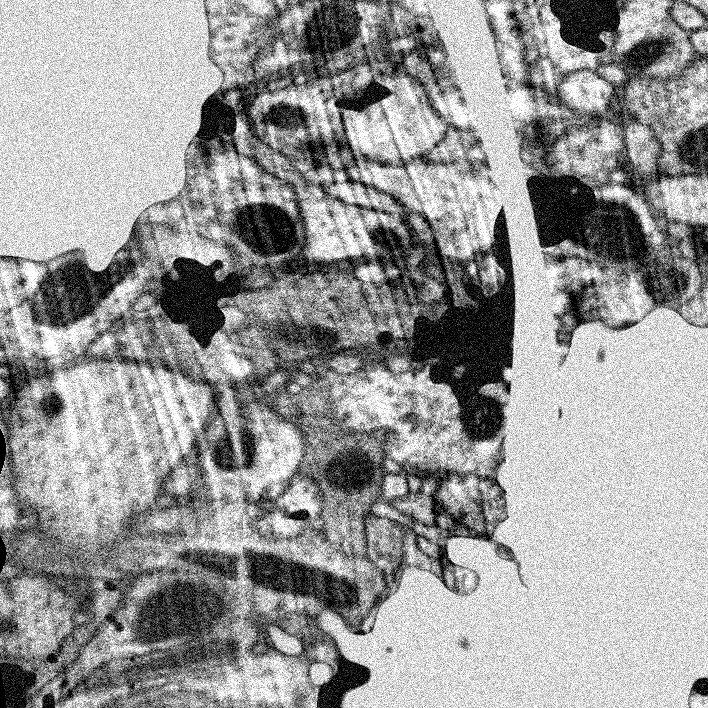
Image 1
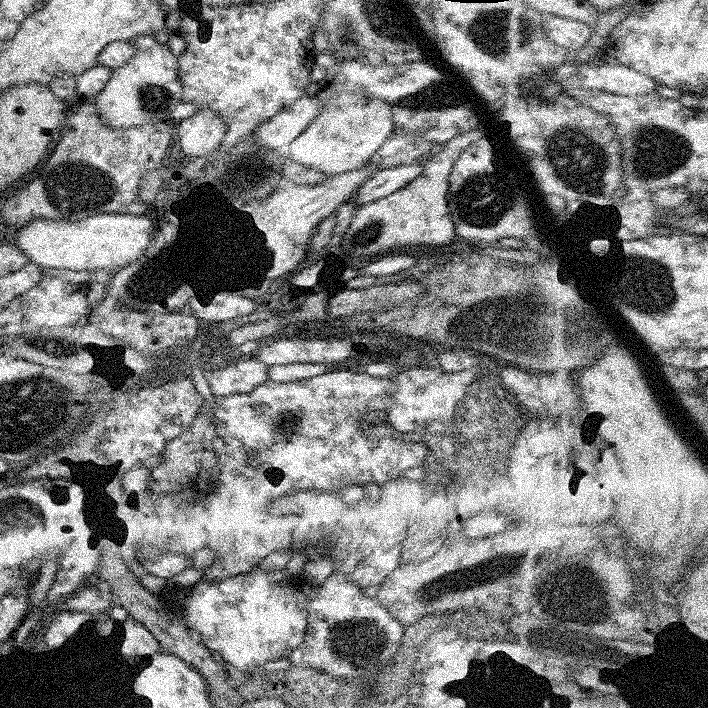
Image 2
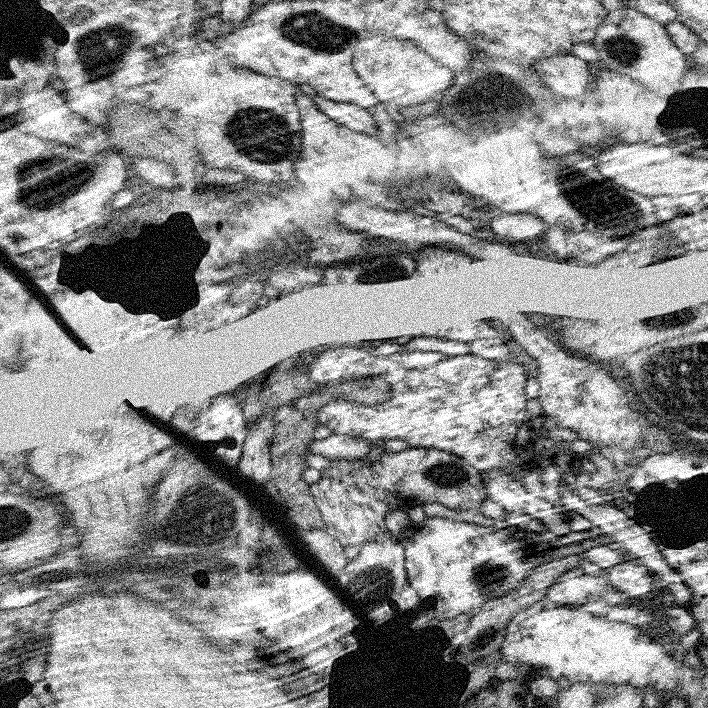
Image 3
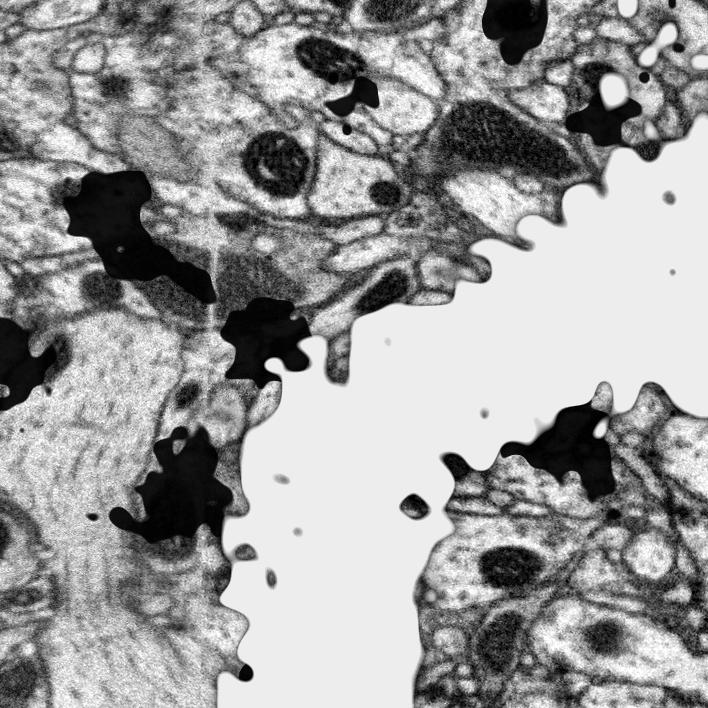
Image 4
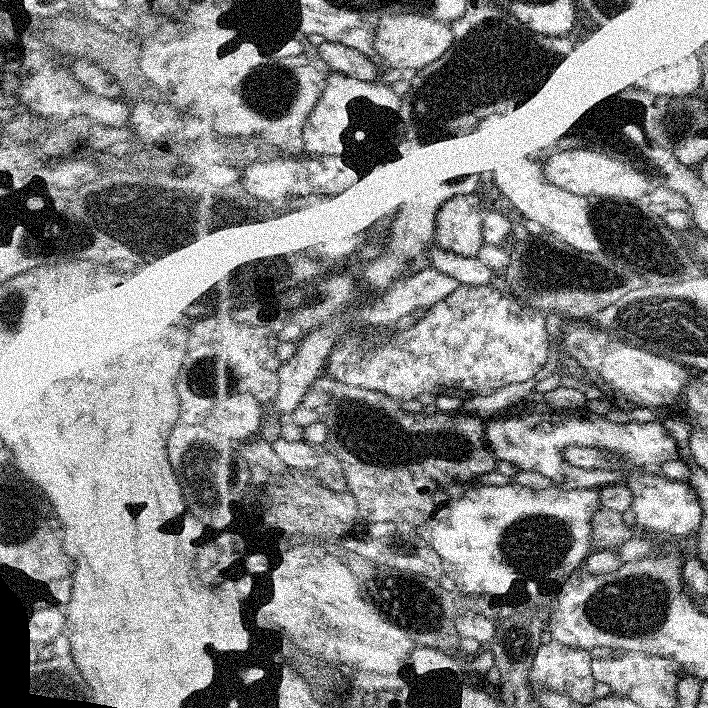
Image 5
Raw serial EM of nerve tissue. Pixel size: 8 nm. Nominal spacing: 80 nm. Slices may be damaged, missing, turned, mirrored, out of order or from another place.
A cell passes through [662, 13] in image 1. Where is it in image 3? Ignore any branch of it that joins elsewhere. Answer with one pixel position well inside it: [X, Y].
[657, 62]

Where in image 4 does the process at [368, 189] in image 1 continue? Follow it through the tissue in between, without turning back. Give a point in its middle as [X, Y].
[360, 143]

